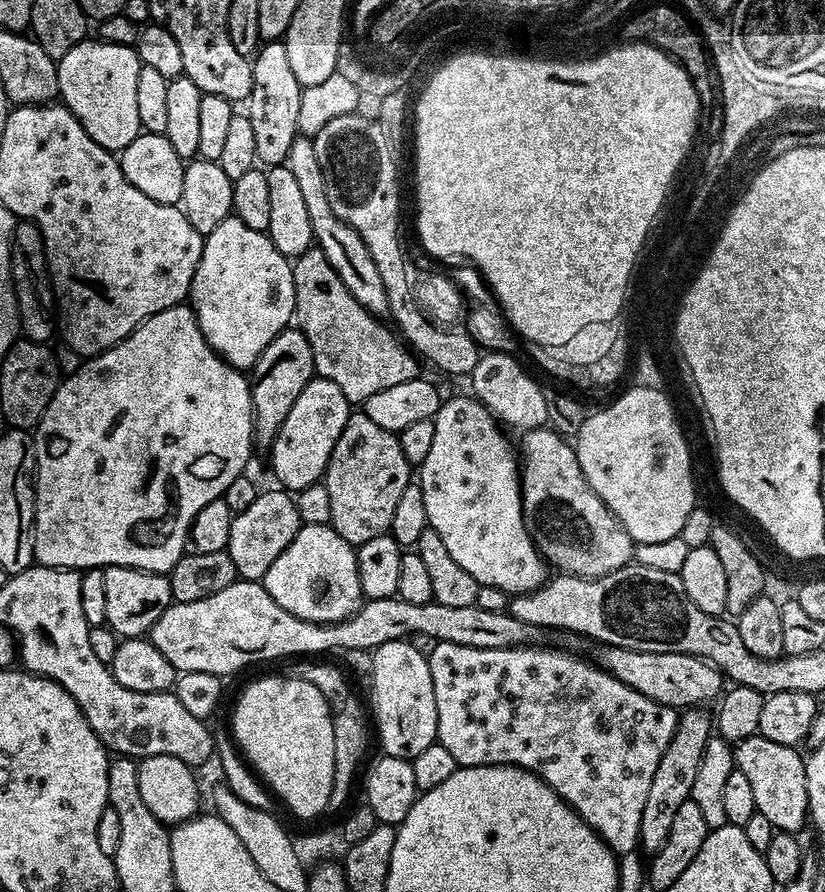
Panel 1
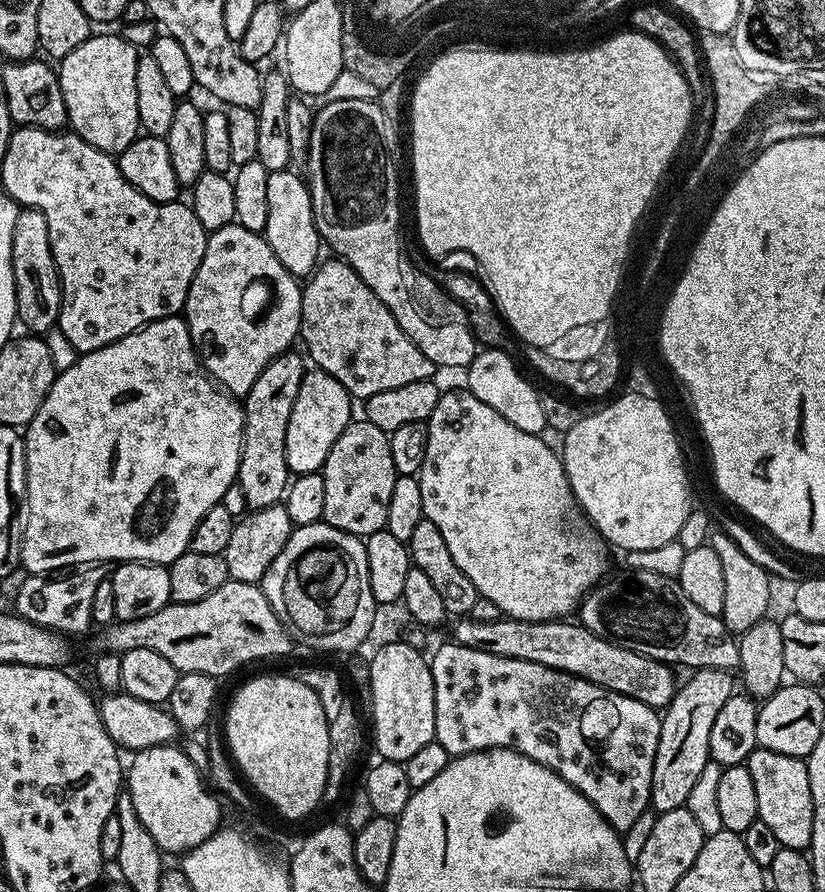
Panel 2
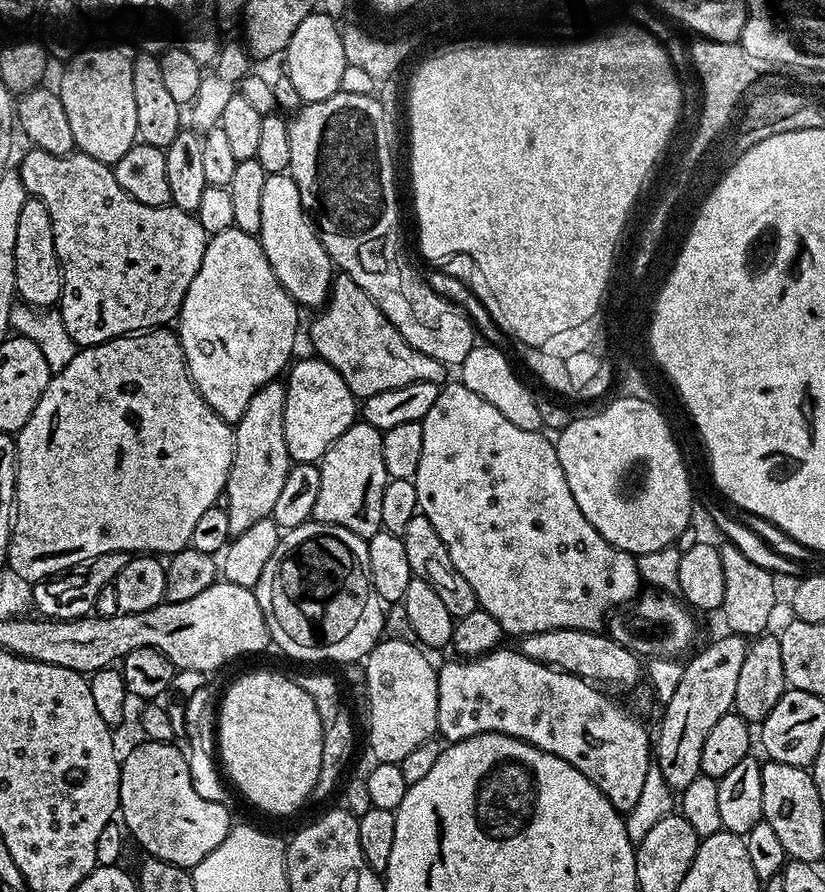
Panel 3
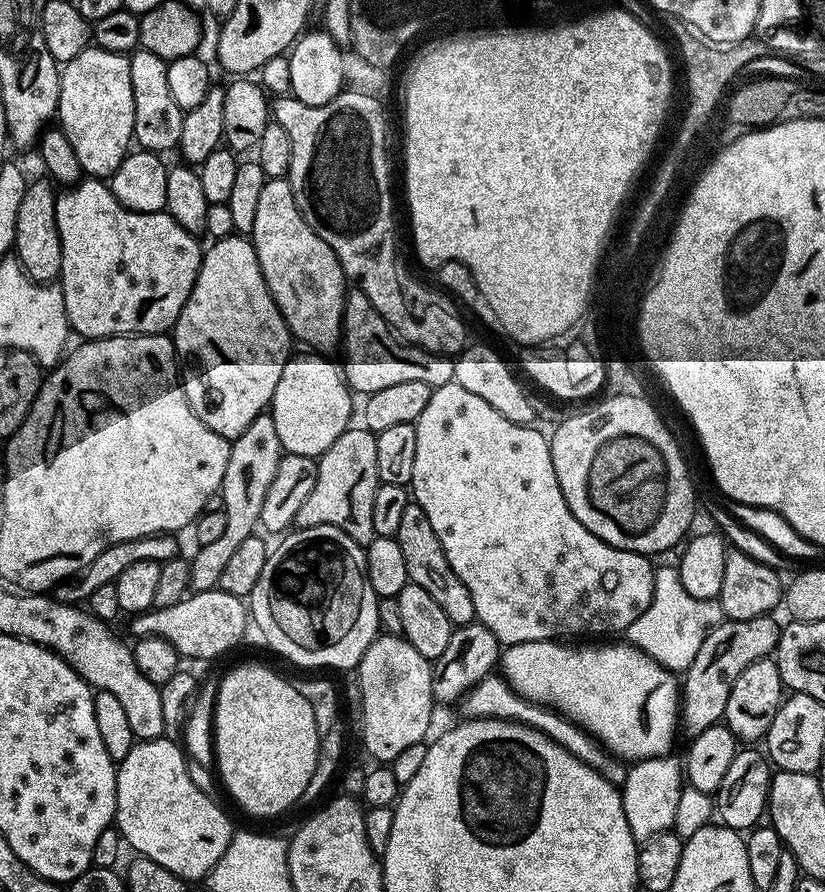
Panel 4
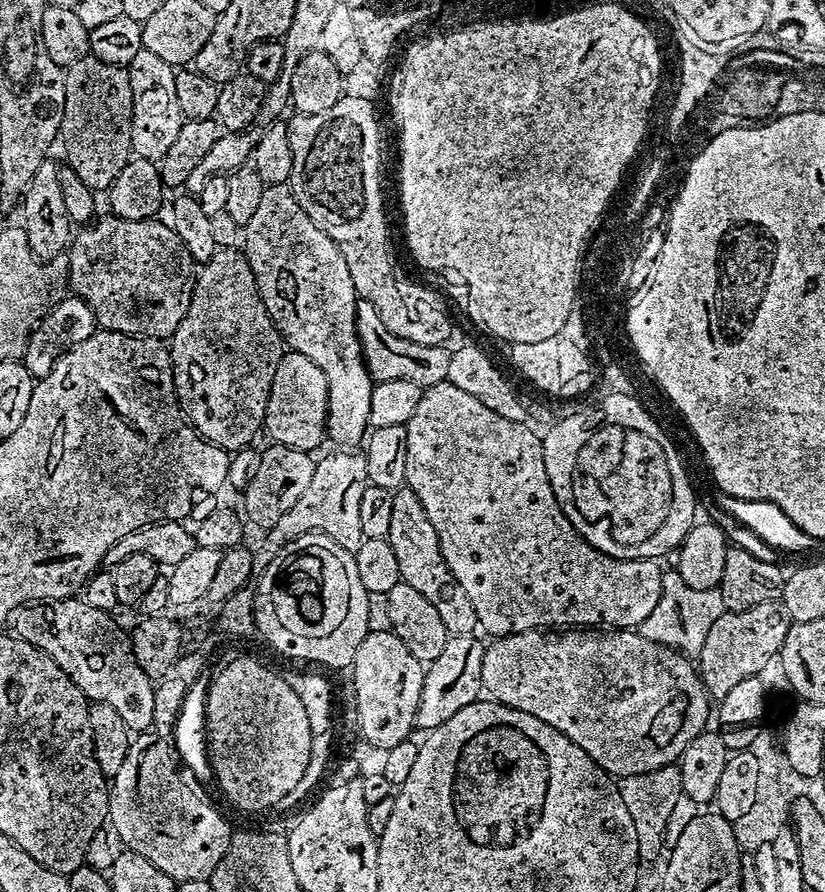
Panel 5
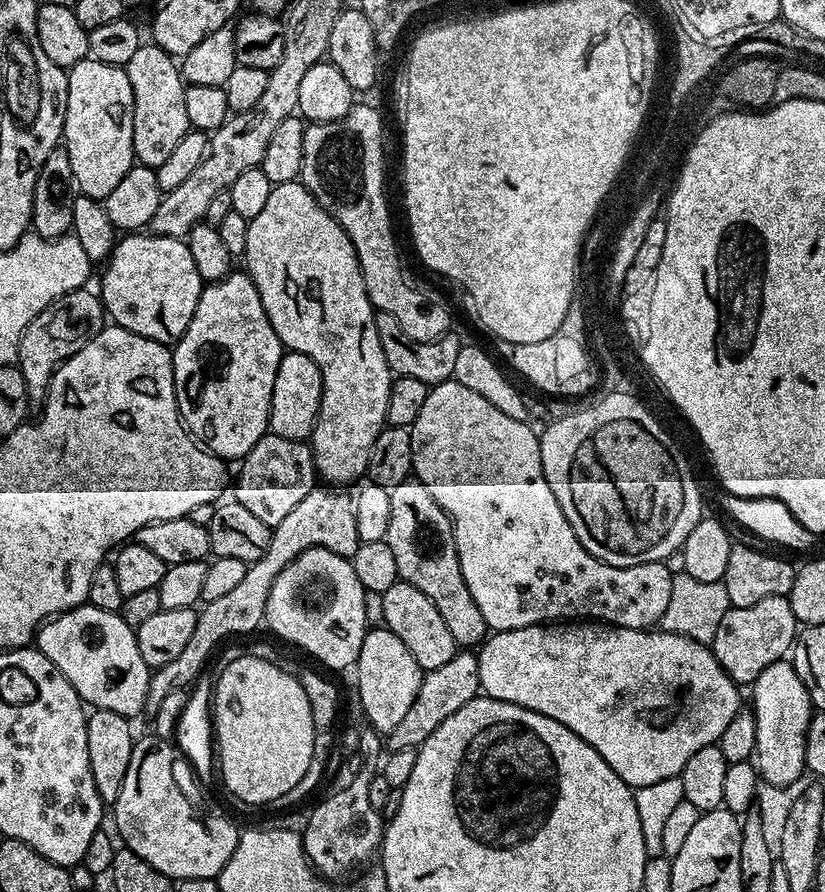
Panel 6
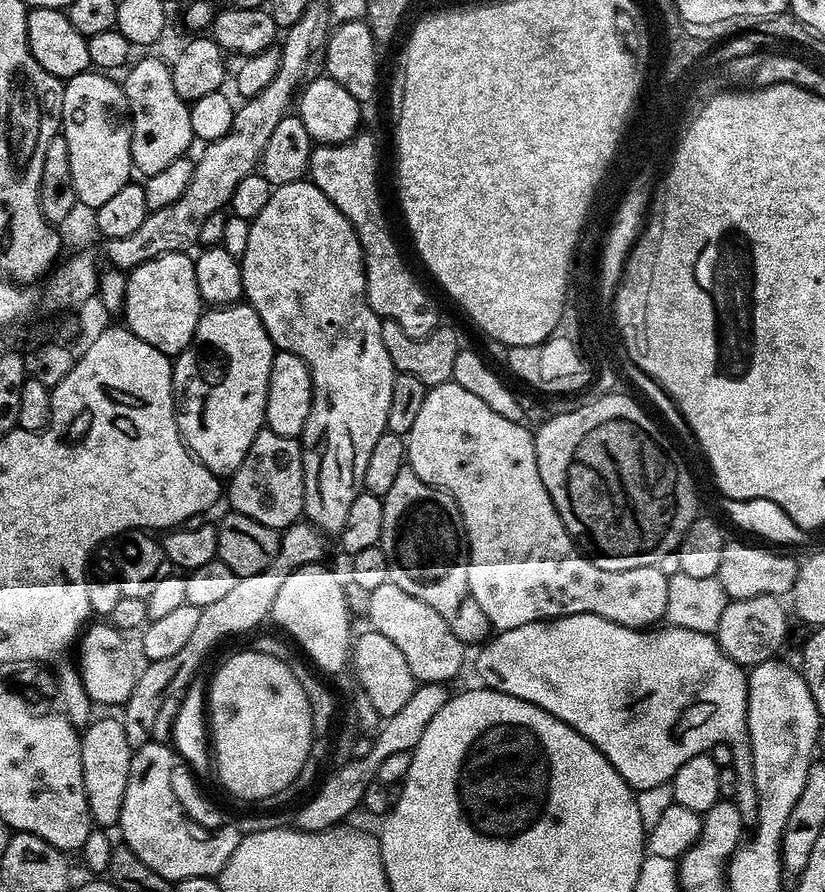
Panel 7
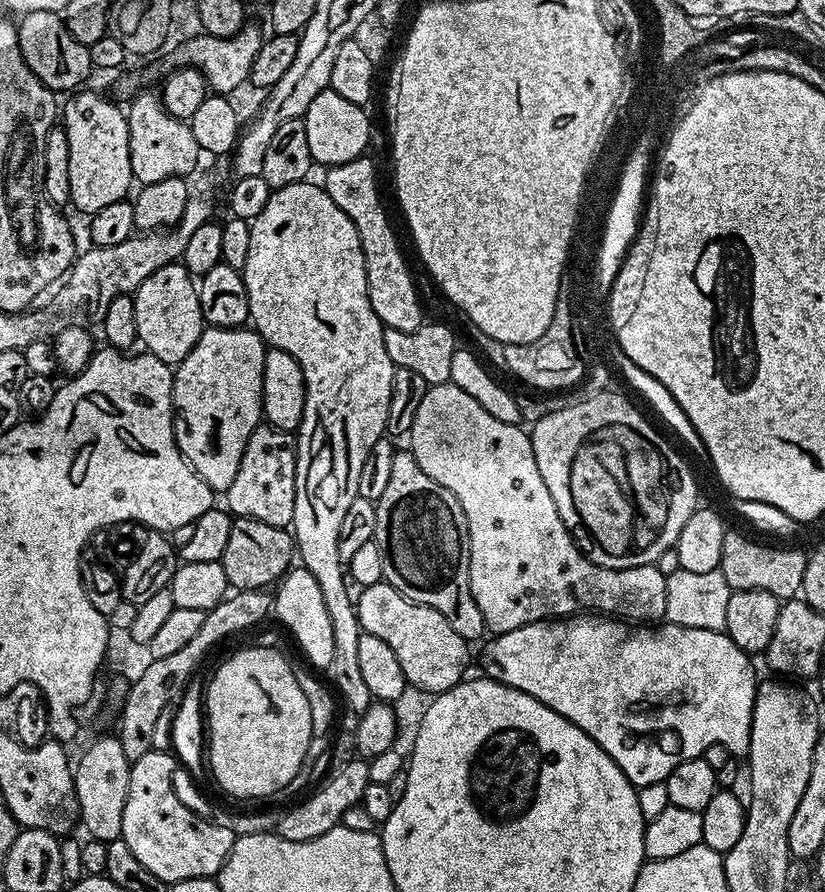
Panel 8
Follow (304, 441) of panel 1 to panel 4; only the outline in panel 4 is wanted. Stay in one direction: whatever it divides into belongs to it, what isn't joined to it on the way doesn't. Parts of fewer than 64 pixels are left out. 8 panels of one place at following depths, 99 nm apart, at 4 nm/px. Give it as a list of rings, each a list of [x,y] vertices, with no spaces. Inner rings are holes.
[[[324,354],[308,355],[312,356],[293,355],[286,366],[282,366],[282,378],[278,378],[278,386],[274,386],[270,415],[285,453],[319,458],[338,442],[343,432],[348,431],[352,396],[334,361],[327,360]]]

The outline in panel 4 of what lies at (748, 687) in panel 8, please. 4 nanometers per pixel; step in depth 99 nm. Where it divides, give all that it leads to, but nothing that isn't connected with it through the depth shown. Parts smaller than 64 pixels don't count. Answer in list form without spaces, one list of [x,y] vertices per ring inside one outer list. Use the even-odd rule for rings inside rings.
[[[559,639],[555,640],[535,640],[534,642],[522,642],[521,644],[509,644],[507,647],[503,649],[502,655],[499,657],[498,660],[498,668],[499,671],[502,673],[505,680],[507,680],[508,685],[512,687],[514,691],[518,693],[518,695],[524,697],[525,700],[530,700],[534,704],[538,704],[541,706],[547,706],[557,712],[560,713],[562,716],[568,717],[569,720],[572,721],[574,724],[579,724],[581,728],[584,729],[585,732],[588,733],[589,736],[595,738],[617,761],[620,762],[637,762],[640,760],[649,760],[650,758],[654,758],[655,756],[667,756],[669,753],[673,751],[672,743],[676,740],[676,728],[678,732],[678,725],[681,723],[682,720],[682,684],[679,679],[675,680],[673,673],[669,671],[667,668],[663,668],[659,662],[656,661],[654,657],[647,656],[641,648],[635,648],[632,644],[627,642],[621,642],[621,644],[588,644],[585,648],[575,648],[575,643],[572,642],[561,642]]]

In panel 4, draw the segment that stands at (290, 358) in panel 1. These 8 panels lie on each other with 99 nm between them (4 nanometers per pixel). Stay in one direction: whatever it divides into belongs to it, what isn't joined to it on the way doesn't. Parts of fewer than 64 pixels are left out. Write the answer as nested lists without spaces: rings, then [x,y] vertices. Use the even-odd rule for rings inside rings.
[[[271,415],[259,416],[250,424],[237,440],[231,441],[230,458],[226,462],[226,474],[222,485],[224,504],[222,511],[226,514],[226,534],[218,538],[218,542],[199,545],[195,550],[196,557],[191,557],[188,566],[187,587],[192,592],[211,592],[219,585],[222,570],[229,559],[257,531],[262,512],[262,502],[266,500],[266,490],[270,490],[270,482],[274,482],[274,474],[278,470],[278,462],[282,449],[278,442],[278,430],[274,430]]]

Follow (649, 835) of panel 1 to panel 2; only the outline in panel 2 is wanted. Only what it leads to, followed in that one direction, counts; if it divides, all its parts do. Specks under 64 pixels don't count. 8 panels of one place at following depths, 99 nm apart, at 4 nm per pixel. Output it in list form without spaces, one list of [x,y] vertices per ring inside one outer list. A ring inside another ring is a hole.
[[[697,668],[688,681],[683,681],[676,697],[663,709],[658,734],[658,750],[654,754],[652,771],[652,789],[650,790],[650,808],[659,814],[666,810],[678,810],[687,805],[690,790],[698,783],[702,770],[710,762],[710,729],[714,718],[718,718],[726,698],[734,695],[732,672],[723,672],[713,668]]]

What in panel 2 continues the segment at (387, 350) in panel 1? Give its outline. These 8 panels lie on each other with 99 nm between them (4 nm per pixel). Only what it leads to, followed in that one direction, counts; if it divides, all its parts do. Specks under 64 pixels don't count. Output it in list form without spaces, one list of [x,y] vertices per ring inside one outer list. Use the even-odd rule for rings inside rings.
[[[339,258],[331,259],[317,263],[312,275],[302,284],[299,339],[302,344],[304,340],[303,351],[307,359],[311,363],[313,360],[316,363],[313,365],[319,371],[338,378],[348,395],[360,402],[370,399],[374,394],[394,390],[398,386],[410,386],[410,382],[433,379],[438,372],[436,365],[430,362],[430,358],[426,358],[426,354],[422,354],[422,350],[418,350],[418,346],[414,346],[414,342],[402,330],[402,326],[398,326],[394,314],[386,310],[378,294],[374,294],[374,290],[370,290],[370,286],[366,286],[366,282],[358,278],[356,271],[346,261]]]

